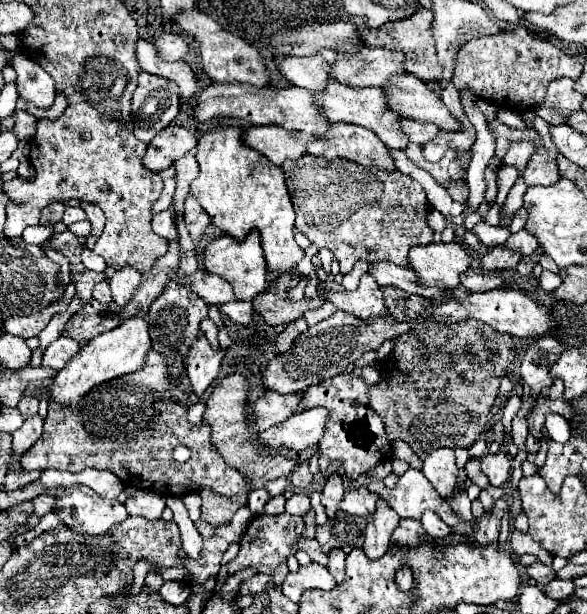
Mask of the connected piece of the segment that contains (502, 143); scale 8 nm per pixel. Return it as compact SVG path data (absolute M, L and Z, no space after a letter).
M493 122L493 124L489 124L489 128L491 128L491 132L493 132L495 140L497 140L497 152L495 152L495 154L497 154L499 158L505 156L511 140L533 140L537 148L543 146L537 132L531 132L531 130L511 130L511 128L507 128L505 124L501 124L501 122Z

